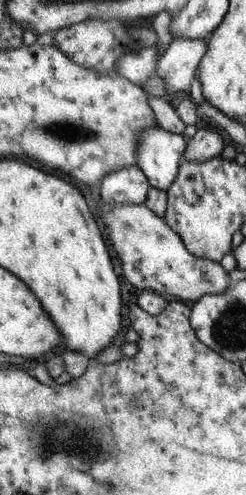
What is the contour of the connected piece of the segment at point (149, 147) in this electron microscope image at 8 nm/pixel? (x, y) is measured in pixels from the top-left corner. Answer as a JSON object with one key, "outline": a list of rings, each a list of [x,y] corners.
{"outline":[[[186,125],[182,134],[174,134],[171,130],[146,128],[140,134],[138,146],[138,167],[147,176],[151,188],[168,192],[179,174],[179,166],[183,162],[186,146],[190,138],[196,134],[195,125]]]}

